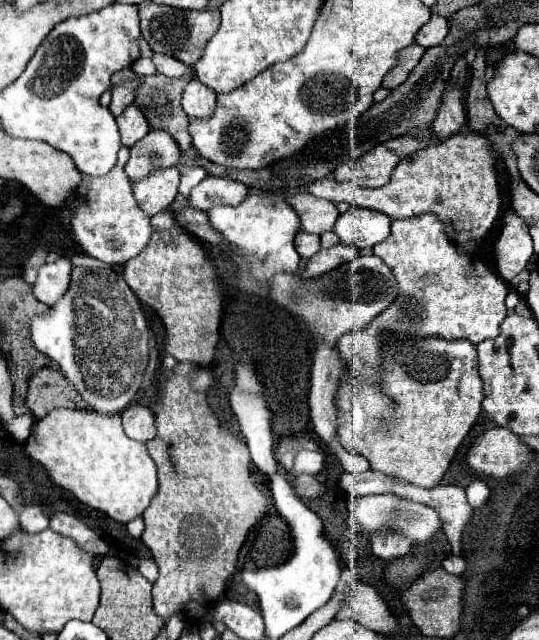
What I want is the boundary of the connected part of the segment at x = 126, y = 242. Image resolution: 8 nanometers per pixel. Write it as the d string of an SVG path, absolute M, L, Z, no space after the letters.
M128 147L118 153L116 167L102 177L84 177L80 189L80 205L72 217L72 231L86 255L96 257L104 263L126 263L136 257L150 241L150 217L140 211L134 195L132 183L124 173L124 163L128 161Z

